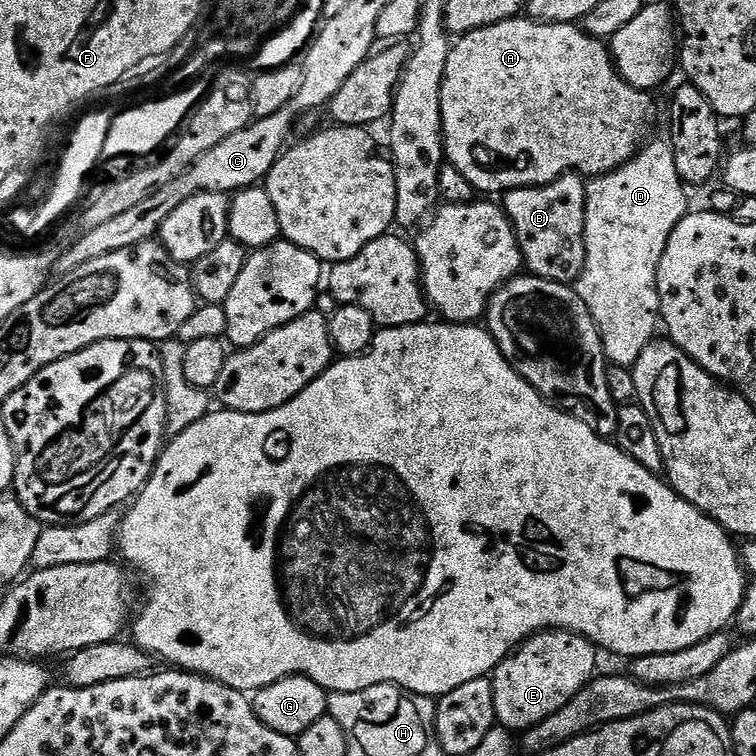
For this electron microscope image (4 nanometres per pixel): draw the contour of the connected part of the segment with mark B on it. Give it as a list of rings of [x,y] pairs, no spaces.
[[[568,172],[566,175],[558,177],[554,182],[543,184],[537,188],[512,188],[509,192],[503,193],[502,207],[516,235],[516,241],[524,259],[524,268],[531,275],[543,280],[549,280],[555,284],[575,285],[577,278],[580,277],[586,266],[586,242],[584,241],[584,231],[586,230],[585,177],[575,172]]]

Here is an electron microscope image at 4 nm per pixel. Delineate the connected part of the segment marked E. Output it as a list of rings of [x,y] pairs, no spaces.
[[[549,630],[525,640],[490,677],[497,725],[513,734],[523,734],[550,718],[550,714],[558,714],[597,675],[596,655],[596,645],[576,632]]]

